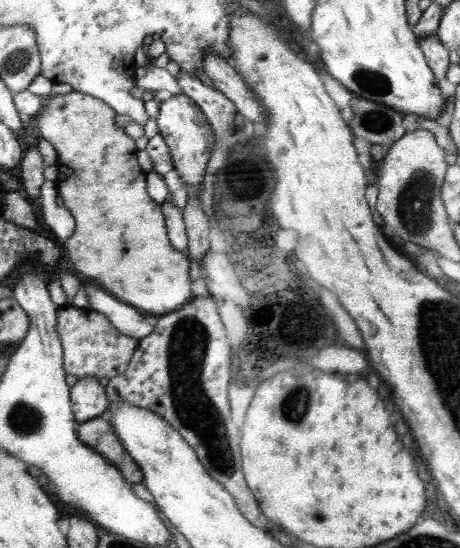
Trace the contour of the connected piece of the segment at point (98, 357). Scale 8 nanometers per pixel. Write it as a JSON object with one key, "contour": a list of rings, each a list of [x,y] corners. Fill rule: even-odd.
{"contour":[[[76,306],[56,307],[56,335],[63,349],[63,365],[66,373],[82,377],[94,377],[107,382],[121,376],[138,348],[138,340],[116,330],[102,313]]]}

